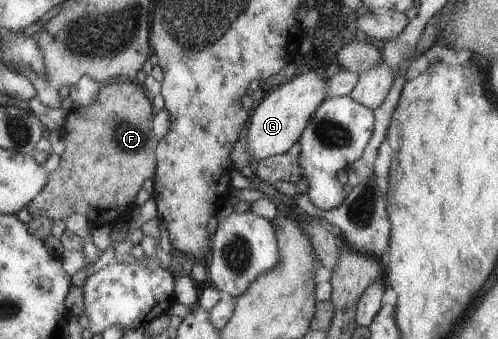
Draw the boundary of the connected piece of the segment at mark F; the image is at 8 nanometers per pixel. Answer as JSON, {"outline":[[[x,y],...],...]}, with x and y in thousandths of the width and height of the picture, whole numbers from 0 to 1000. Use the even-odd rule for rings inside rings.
{"outline":[[[271,236],[205,248],[181,313],[155,310],[133,339],[122,398],[131,407],[131,442],[120,457],[122,475],[110,504],[100,504],[94,543],[60,593],[52,619],[62,637],[96,640],[100,649],[131,652],[145,628],[165,631],[179,649],[181,670],[227,664],[245,646],[263,643],[273,608],[273,572],[297,525],[309,525],[315,466],[313,434],[321,407],[307,386],[307,342],[313,333],[305,313],[301,277],[285,248]]]}

